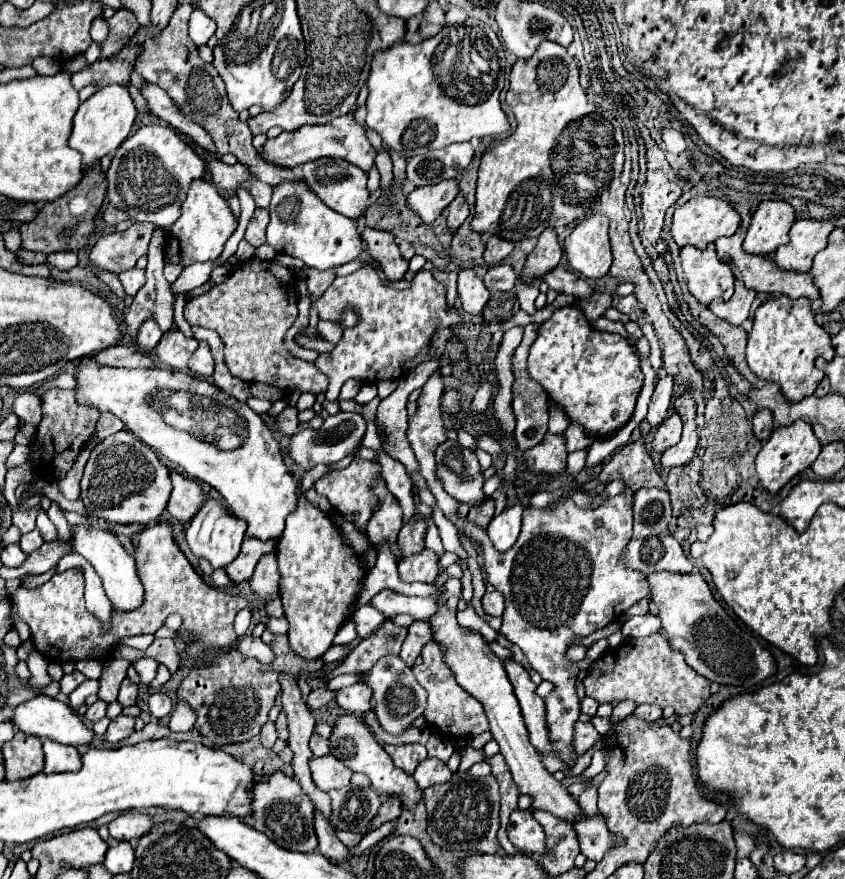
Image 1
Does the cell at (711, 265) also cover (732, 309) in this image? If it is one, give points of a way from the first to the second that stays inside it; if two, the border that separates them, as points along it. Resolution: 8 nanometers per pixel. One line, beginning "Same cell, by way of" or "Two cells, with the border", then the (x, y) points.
Two cells, with the border (708, 305), (716, 299), (730, 300), (734, 294), (736, 279)

